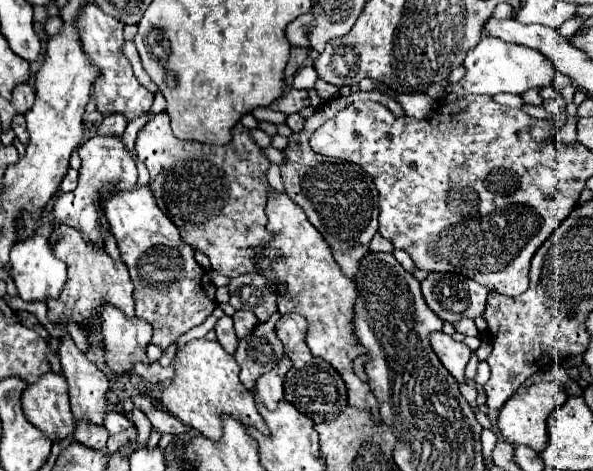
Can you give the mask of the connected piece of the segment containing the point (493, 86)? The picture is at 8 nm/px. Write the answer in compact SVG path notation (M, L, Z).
M482 36L482 40L474 48L470 48L470 52L464 58L464 68L466 68L464 80L448 86L446 94L454 94L454 96L462 96L462 94L494 96L500 92L524 94L532 86L542 88L542 86L552 84L552 78L556 74L552 64L540 52L504 42L494 36Z

